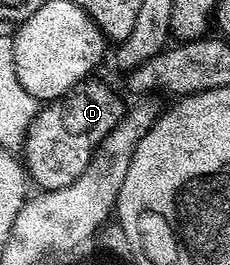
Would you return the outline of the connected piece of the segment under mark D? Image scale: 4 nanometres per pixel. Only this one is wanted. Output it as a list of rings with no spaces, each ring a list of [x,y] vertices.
[[[89,78],[79,86],[72,89],[67,96],[60,97],[59,100],[49,100],[37,112],[32,124],[28,127],[28,136],[24,139],[24,147],[22,149],[22,163],[27,173],[27,177],[38,186],[37,189],[43,191],[54,191],[62,189],[83,174],[92,153],[99,146],[104,138],[123,118],[126,111],[119,98],[111,92],[104,84],[99,84],[96,78]]]

